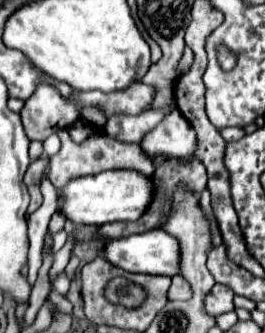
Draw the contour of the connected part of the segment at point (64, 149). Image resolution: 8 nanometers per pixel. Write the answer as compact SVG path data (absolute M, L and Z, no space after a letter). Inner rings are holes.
M61 130L59 134L61 134L59 136L61 150L51 158L51 164L49 164L49 178L57 190L65 188L73 178L81 178L81 176L89 176L89 174L97 174L97 172L113 170L113 168L135 168L135 170L143 170L143 174L153 174L153 160L149 154L143 152L139 144L119 142L105 134L97 134L87 138L81 144L73 144L67 130Z

